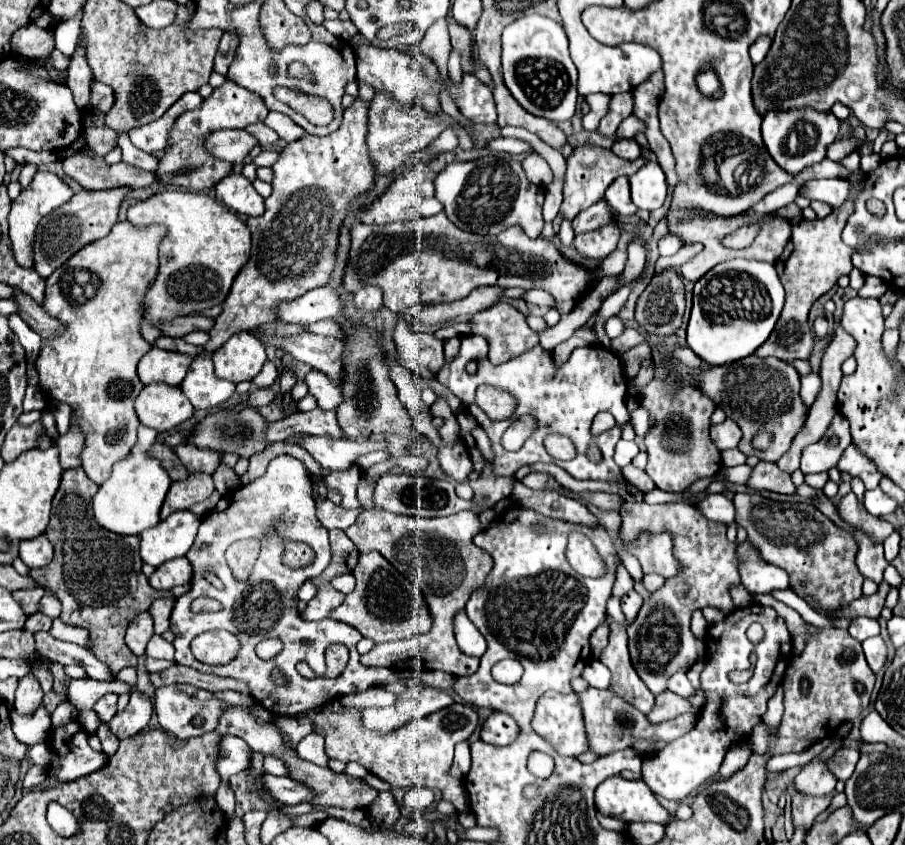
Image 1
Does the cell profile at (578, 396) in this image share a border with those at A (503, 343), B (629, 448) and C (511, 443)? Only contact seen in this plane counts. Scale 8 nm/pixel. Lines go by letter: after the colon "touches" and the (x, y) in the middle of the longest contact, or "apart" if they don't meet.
A: touches (488, 351)
B: touches (613, 456)
C: touches (527, 437)

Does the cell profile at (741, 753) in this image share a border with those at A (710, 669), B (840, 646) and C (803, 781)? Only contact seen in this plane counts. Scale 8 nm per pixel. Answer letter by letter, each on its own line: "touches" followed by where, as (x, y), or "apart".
A: touches (727, 752)
B: touches (749, 747)
C: apart

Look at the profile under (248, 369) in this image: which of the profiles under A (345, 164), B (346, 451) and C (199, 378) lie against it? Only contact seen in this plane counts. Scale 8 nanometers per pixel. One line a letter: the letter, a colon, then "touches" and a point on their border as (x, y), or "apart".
A: touches (230, 337)
B: apart
C: touches (216, 375)

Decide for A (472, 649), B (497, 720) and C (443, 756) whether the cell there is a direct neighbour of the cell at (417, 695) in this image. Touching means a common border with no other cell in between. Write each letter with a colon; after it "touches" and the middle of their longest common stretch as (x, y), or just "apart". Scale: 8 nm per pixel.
A: apart
B: apart
C: touches (398, 727)

